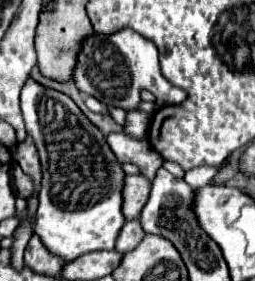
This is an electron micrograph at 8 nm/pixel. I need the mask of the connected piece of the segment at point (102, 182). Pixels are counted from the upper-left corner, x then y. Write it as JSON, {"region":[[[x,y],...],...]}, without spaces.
{"region":[[[34,79],[26,81],[20,103],[26,131],[34,139],[42,163],[42,189],[38,193],[40,205],[34,233],[64,261],[74,261],[90,251],[114,249],[126,221],[120,209],[126,173],[108,147],[106,137],[68,95],[44,89]]]}

